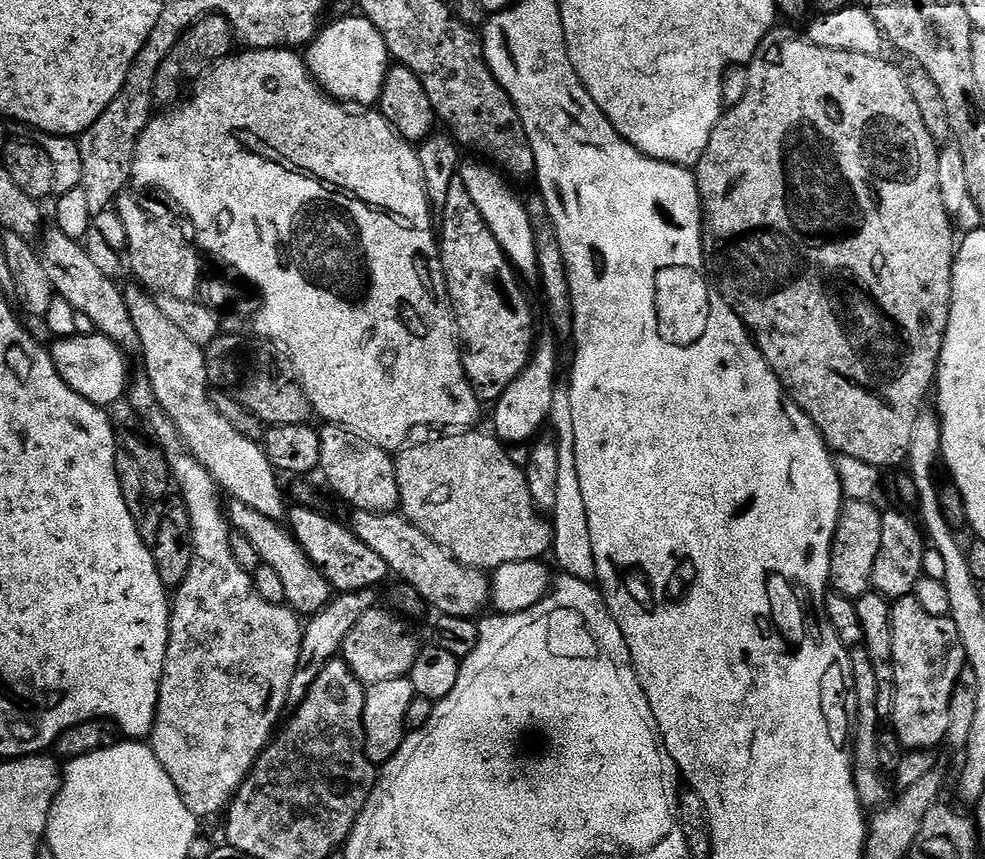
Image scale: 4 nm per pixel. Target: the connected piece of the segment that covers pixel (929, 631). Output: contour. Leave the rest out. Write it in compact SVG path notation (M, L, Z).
M915 594L892 604L892 633L894 634L894 682L896 697L890 721L891 731L908 750L936 750L948 739L950 730L950 698L954 686L960 680L960 671L966 666L962 638L958 638L958 626L954 626L951 615L929 614L918 602Z

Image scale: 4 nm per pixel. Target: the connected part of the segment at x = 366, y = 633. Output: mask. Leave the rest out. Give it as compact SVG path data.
M371 608L344 639L342 659L365 686L408 676L414 666L414 658L422 647L421 641L416 641L415 634L404 625L407 623L399 615L391 611L383 612L382 608Z

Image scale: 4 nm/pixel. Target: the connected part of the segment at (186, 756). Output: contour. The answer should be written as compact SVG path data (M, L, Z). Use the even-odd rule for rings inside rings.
M145 374L133 375L126 400L132 403L137 417L148 419L147 431L168 459L178 492L180 488L179 499L188 507L192 523L192 565L170 600L166 662L160 679L158 710L156 721L152 723L150 747L158 762L162 762L162 770L170 774L170 782L174 782L190 814L197 818L216 816L219 812L221 815L232 803L242 782L256 767L256 760L268 747L281 723L280 715L286 712L290 682L294 682L294 670L298 666L298 650L302 650L302 620L291 608L266 602L254 586L252 573L238 566L232 553L234 532L222 515L222 504L220 508L222 489L181 443L174 422L155 400L150 378Z

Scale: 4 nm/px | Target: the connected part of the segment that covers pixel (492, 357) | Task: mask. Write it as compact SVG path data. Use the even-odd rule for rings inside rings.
M459 179L450 182L442 219L444 221L441 224L439 221L438 224L440 261L444 267L444 281L448 287L448 301L452 303L452 315L456 318L464 369L479 400L495 402L504 393L506 386L510 386L510 382L514 382L514 378L522 374L522 370L528 365L528 359L532 357L538 335L536 316L532 313L532 304L524 293L525 285L520 276L512 268L506 254L502 254L502 246L498 246L494 234L490 234L490 226L486 226L482 214L478 214L478 206L474 206L466 186L462 186Z

